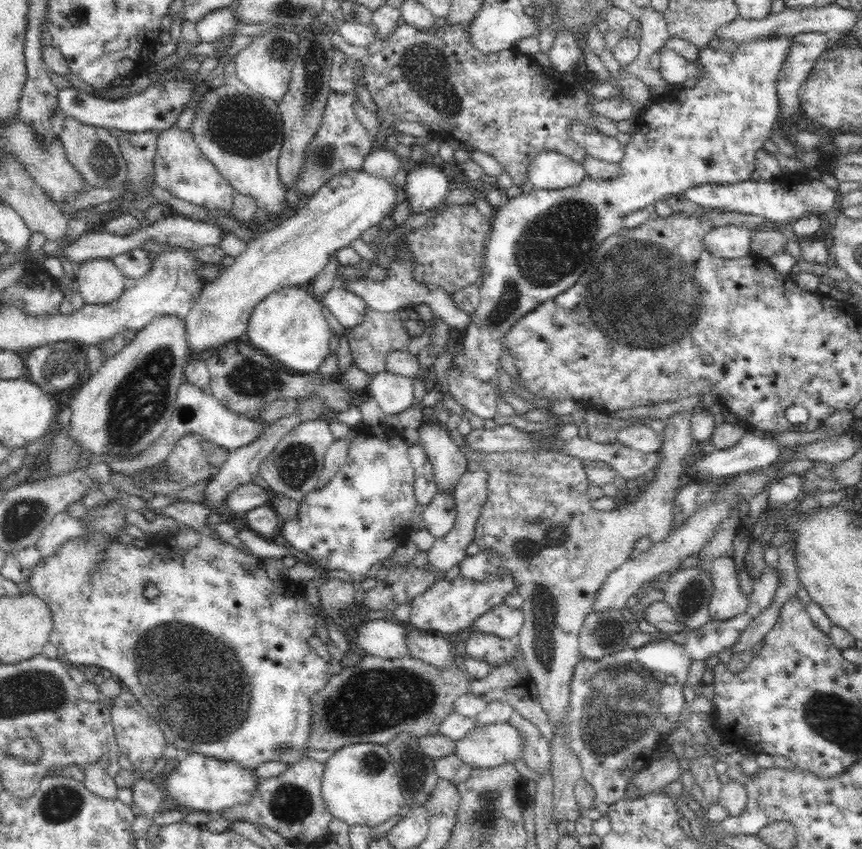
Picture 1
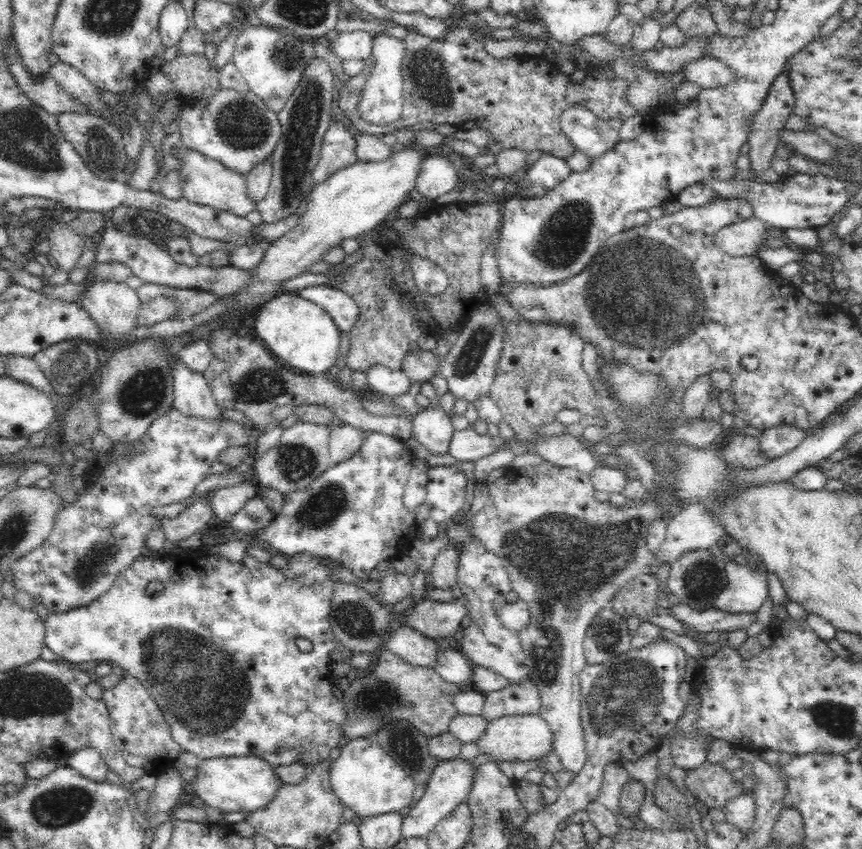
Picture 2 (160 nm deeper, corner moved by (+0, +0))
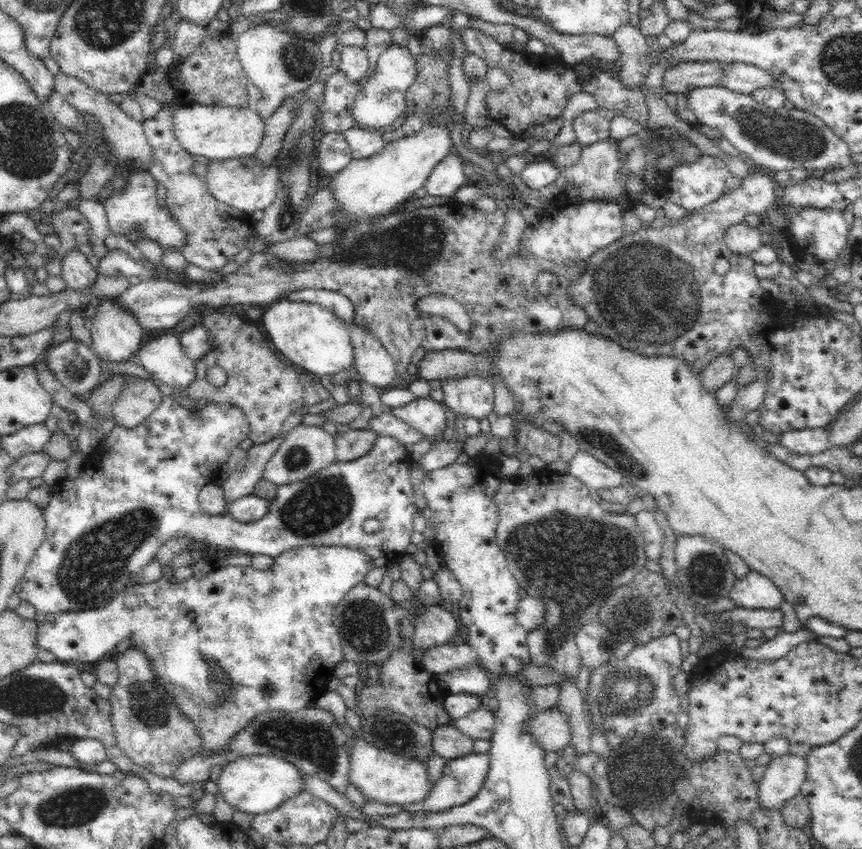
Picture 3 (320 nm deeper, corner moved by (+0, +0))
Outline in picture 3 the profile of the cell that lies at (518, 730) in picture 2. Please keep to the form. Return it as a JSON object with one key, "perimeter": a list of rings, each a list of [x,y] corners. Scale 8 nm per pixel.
{"perimeter":[[[557,707],[542,711],[534,720],[530,720],[528,729],[536,743],[548,752],[562,751],[570,745],[572,729],[570,717]]]}

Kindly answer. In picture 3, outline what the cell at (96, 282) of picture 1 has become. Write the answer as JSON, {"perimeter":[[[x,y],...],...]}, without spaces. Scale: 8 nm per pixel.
{"perimeter":[[[102,298],[93,313],[90,347],[99,361],[120,364],[136,359],[143,328],[130,311],[119,308],[114,300]]]}

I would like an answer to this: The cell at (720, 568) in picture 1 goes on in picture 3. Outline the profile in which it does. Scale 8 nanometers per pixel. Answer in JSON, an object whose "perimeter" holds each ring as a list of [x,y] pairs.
{"perimeter":[[[752,570],[744,578],[736,580],[729,597],[738,607],[749,609],[778,609],[785,599],[778,586]]]}

